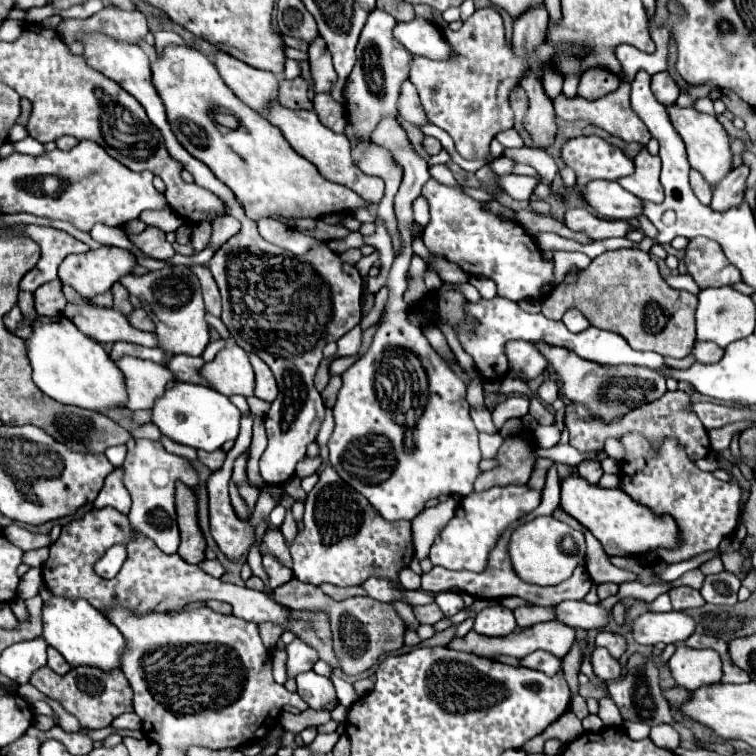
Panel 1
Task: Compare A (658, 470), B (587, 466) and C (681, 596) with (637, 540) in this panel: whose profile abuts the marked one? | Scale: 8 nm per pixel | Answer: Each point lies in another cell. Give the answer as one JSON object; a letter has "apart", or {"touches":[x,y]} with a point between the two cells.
{"A":{"touches":[655,514]},"B":{"touches":[585,479]},"C":"apart"}

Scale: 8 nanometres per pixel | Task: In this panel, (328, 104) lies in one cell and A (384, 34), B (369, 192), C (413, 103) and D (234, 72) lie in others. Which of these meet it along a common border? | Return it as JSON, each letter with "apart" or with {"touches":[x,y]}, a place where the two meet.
{"A":{"touches":[345,120]},"B":{"touches":[325,125]},"C":"apart","D":"apart"}

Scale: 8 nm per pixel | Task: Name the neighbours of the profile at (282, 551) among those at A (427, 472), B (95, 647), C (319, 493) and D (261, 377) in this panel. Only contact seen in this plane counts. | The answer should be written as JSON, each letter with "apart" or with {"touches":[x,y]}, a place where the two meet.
{"A":"apart","B":"apart","C":{"touches":[291,556]},"D":"apart"}

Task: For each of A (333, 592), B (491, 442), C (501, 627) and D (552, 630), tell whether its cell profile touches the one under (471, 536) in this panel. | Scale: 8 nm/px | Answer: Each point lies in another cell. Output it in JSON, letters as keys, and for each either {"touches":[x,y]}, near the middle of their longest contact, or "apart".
{"A":"apart","B":"apart","C":"apart","D":"apart"}

